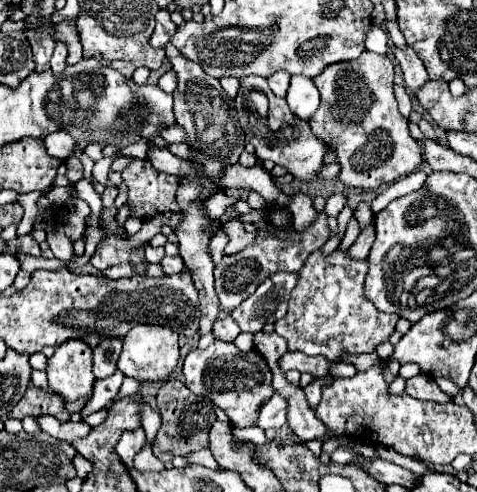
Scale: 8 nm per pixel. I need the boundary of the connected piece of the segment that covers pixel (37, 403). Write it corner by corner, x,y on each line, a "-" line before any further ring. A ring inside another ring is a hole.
29,383
27,393
17,403
17,407
11,409
9,417
11,419
23,419
25,415
39,417
39,415
47,415
47,413
57,417
61,423
69,421
69,413
63,409
63,399
59,399
59,395
55,395
55,391
39,389
33,383

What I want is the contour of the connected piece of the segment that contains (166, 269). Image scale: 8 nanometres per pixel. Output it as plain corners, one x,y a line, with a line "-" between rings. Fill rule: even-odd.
163,257
161,267
163,267
163,273
165,273
165,275
179,273
181,267
183,267
183,259
181,259
181,257

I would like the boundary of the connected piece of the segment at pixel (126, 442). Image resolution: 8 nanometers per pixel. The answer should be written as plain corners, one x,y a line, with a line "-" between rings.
135,429
135,431
125,431
117,443
117,453
121,457
121,461
131,469
131,461
133,457
143,449
147,437
143,429

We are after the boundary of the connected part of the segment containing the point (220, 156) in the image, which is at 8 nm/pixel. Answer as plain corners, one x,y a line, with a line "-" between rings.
171,43
165,47
165,53
179,79
177,89
173,91
175,117
177,123
187,131
187,145
193,149
191,161
199,163
205,175
217,175
223,165
237,163
241,151
245,149
245,135
237,119
235,101
223,91
215,77
207,75
197,63
187,61

